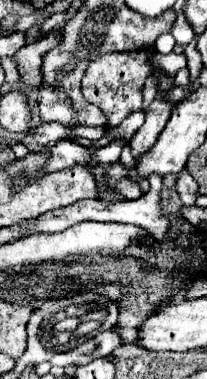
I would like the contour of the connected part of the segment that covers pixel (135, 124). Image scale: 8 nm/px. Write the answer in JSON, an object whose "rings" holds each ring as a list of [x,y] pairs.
{"rings":[[[140,110],[140,112],[132,112],[132,116],[128,116],[122,124],[118,124],[118,128],[108,128],[108,132],[112,132],[114,138],[130,140],[142,124],[144,124],[144,112]]]}

